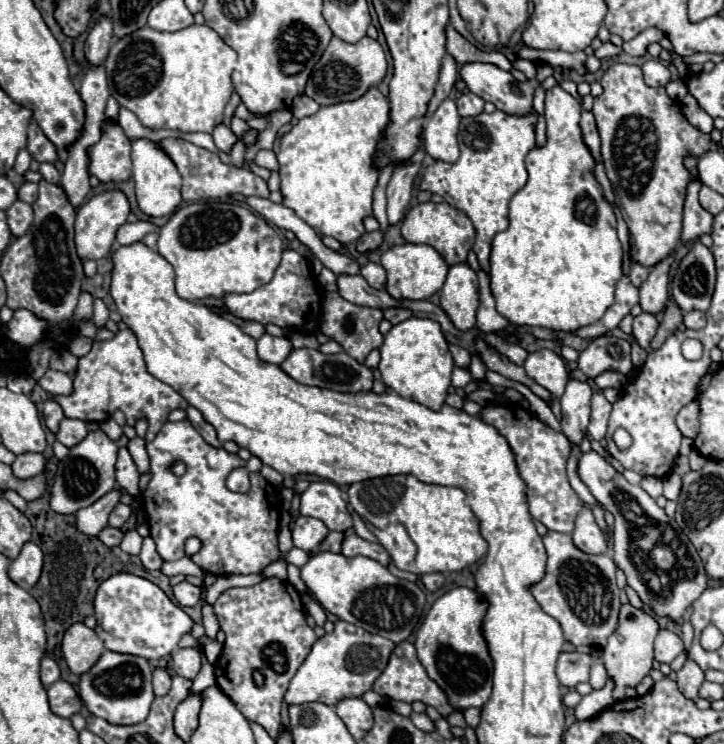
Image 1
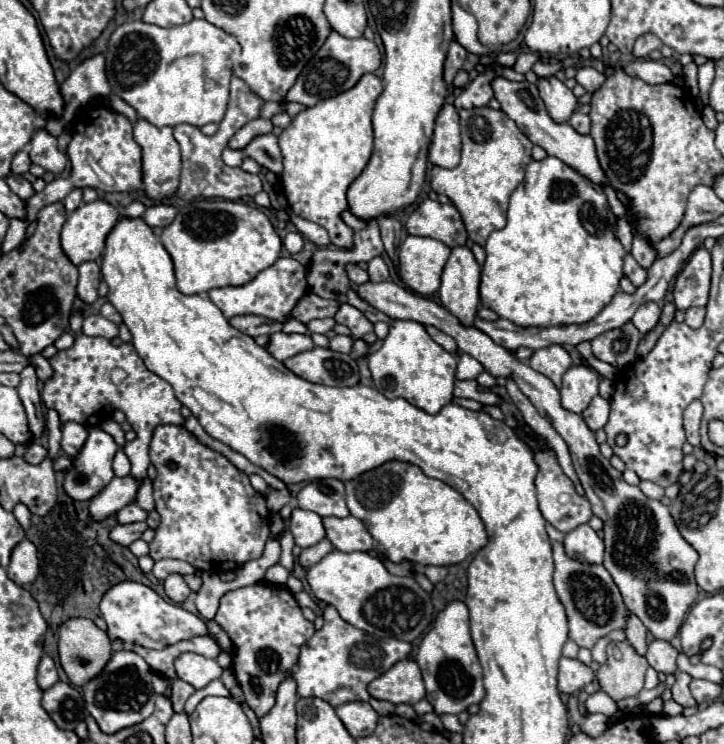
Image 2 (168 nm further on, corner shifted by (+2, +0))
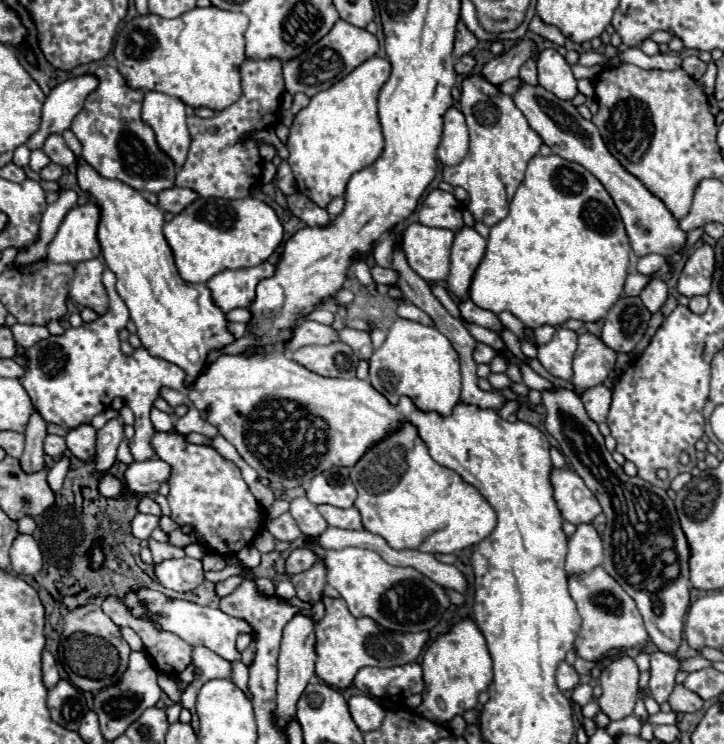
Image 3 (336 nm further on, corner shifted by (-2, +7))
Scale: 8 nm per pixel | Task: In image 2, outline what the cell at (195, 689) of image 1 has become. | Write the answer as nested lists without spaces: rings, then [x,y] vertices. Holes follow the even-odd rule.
[[[176,679],[172,683],[172,705],[174,705],[174,711],[182,711],[184,709],[184,703],[186,699],[194,693],[196,689],[190,685],[190,683],[184,683],[182,679]]]

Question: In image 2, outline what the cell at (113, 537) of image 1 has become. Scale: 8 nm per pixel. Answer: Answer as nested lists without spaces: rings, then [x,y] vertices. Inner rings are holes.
[[[130,523],[130,525],[116,525],[112,529],[112,541],[120,545],[130,545],[132,541],[140,539],[142,533],[148,529],[146,523]]]

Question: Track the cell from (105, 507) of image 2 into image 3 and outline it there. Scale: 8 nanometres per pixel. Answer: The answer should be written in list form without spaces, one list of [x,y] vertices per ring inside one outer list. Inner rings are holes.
[[[160,458],[132,462],[126,470],[126,484],[132,492],[156,494],[160,484],[170,478],[170,472],[172,472],[172,466]]]

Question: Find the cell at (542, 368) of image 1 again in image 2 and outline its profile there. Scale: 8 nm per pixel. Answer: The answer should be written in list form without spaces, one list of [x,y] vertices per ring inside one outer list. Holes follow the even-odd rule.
[[[550,345],[550,347],[544,347],[544,349],[534,351],[534,355],[530,357],[530,363],[528,365],[534,371],[546,375],[556,387],[560,387],[562,375],[572,365],[572,359],[570,359],[568,351],[562,345]]]

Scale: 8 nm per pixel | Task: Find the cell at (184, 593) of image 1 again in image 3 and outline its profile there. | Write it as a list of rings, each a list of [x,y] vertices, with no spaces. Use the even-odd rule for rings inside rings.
[[[178,558],[178,560],[164,560],[160,564],[154,564],[154,576],[164,588],[188,592],[194,590],[204,582],[204,570],[202,562],[194,558]]]

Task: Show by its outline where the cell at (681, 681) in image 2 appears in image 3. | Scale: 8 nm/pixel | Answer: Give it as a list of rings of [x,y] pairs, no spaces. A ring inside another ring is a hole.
[[[674,686],[668,704],[674,712],[698,712],[702,708],[702,698],[690,690],[686,690],[684,686]]]

